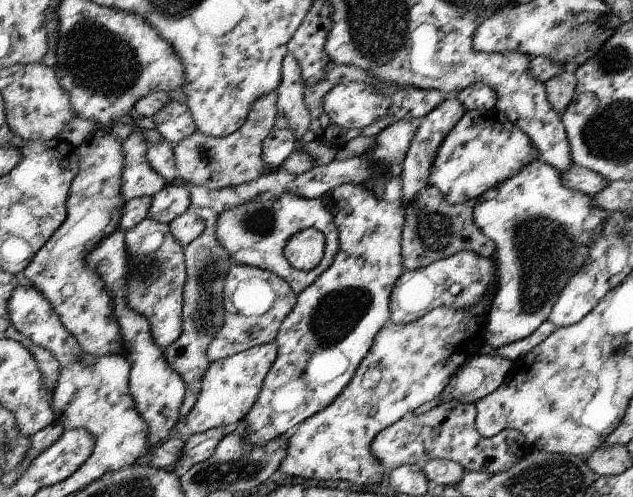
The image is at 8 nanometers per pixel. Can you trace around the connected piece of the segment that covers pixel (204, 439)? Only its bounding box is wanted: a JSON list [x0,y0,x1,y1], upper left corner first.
[173,427,226,476]

